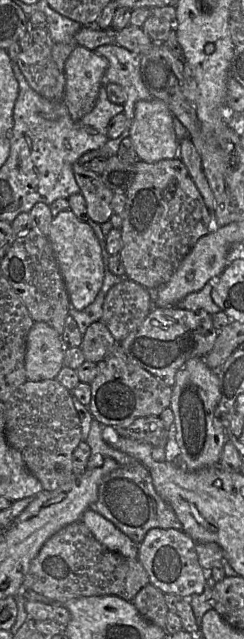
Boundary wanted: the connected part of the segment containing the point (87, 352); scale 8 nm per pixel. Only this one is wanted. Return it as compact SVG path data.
M98 320L90 324L83 334L81 350L87 361L99 363L109 351L114 348L116 341L108 328Z

